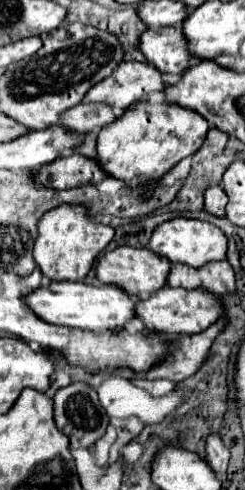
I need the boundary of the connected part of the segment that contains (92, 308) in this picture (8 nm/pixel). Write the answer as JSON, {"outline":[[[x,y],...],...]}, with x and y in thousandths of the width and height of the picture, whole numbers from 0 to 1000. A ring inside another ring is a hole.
{"outline":[[[212,573],[196,586],[155,586],[122,602],[98,606],[106,622],[139,635],[147,647],[163,647],[188,659],[212,663],[261,663],[286,671],[351,671],[351,676],[457,676],[506,667],[531,643],[547,635],[547,614],[490,590],[449,582],[351,582],[351,578],[302,578],[302,573]]]}

